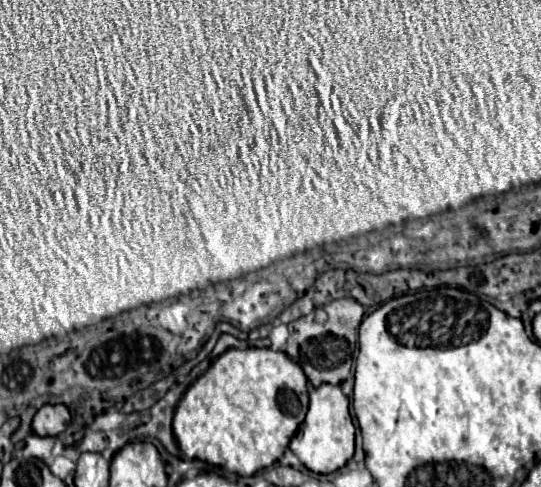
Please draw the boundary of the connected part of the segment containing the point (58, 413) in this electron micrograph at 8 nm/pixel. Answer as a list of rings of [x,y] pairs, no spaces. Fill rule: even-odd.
[[[44,405],[38,409],[32,421],[32,429],[38,435],[50,435],[56,437],[60,435],[70,423],[70,413],[66,405]]]

